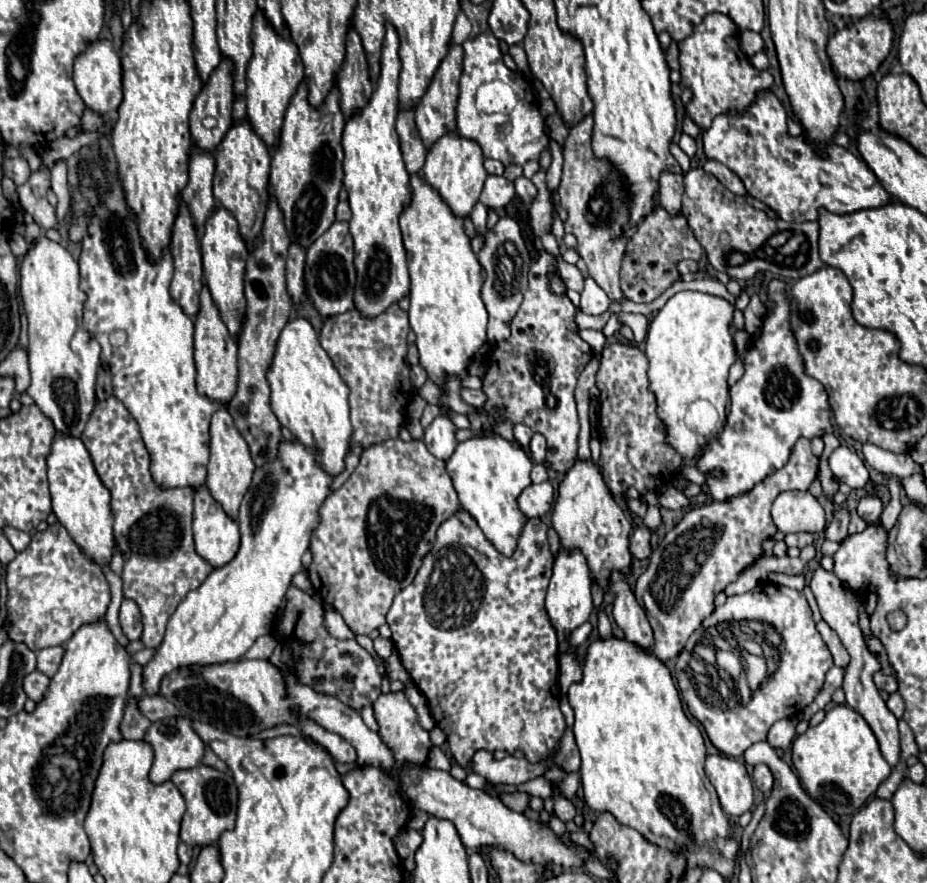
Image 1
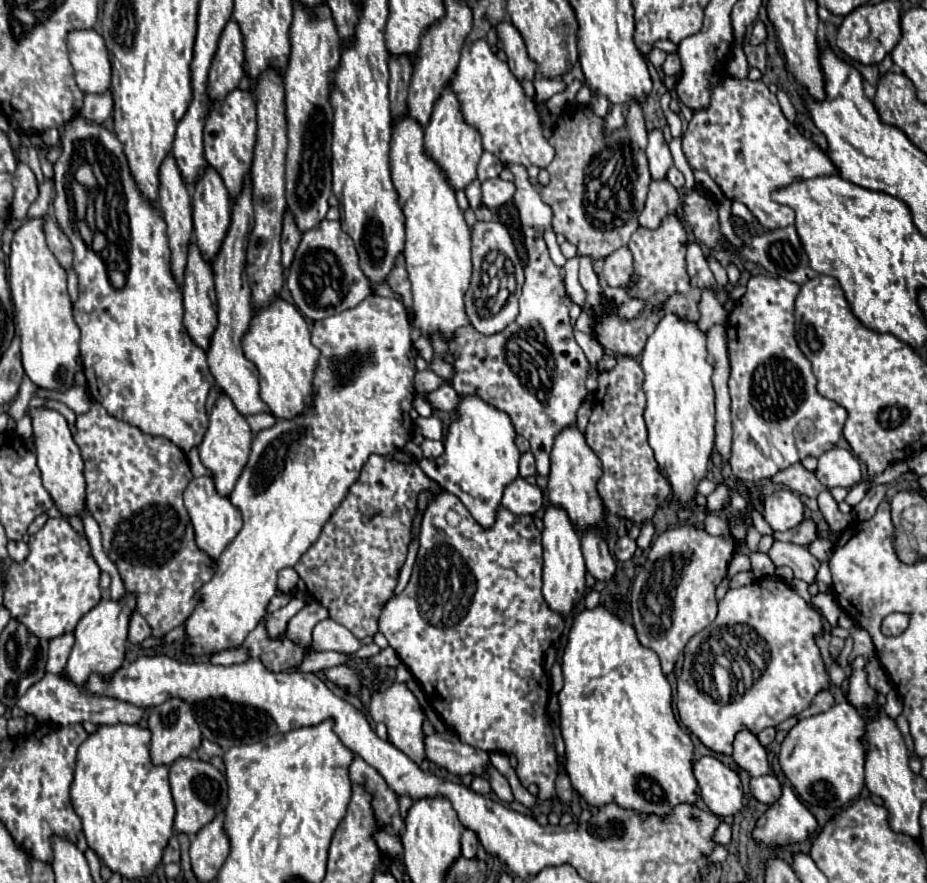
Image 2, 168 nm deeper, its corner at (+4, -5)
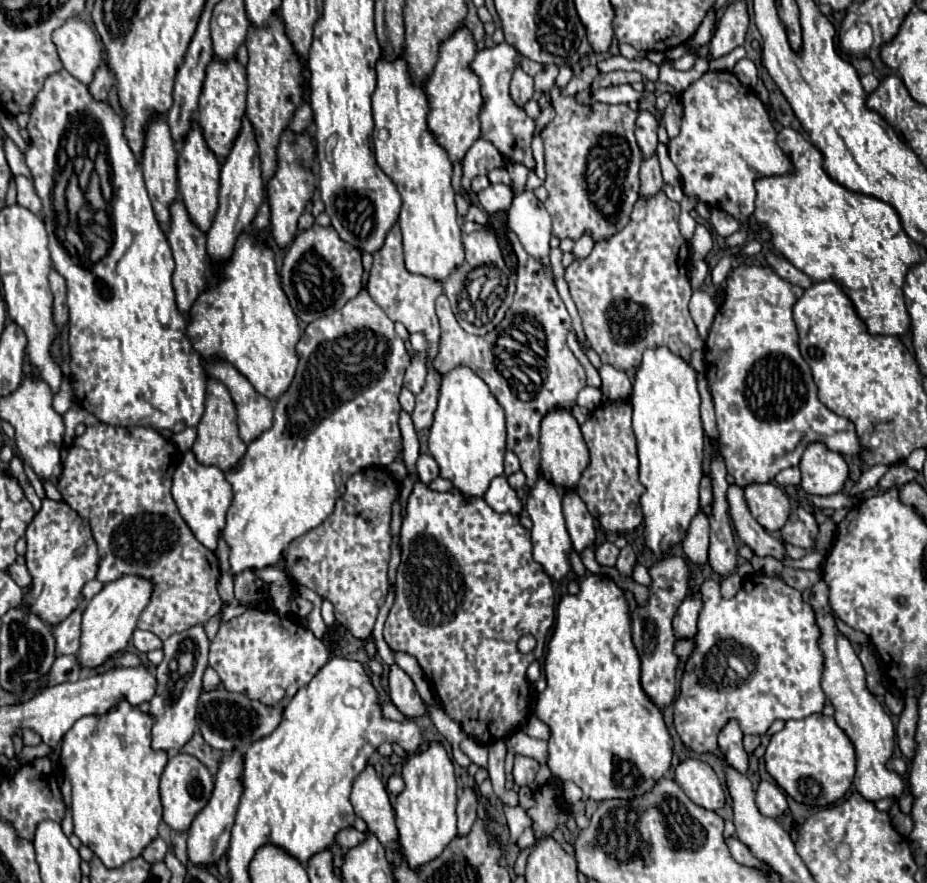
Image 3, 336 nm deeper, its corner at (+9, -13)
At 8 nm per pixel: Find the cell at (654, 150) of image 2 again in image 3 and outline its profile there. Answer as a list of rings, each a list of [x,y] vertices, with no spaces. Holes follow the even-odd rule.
[[[640,110],[638,120],[636,120],[636,140],[638,140],[638,146],[640,146],[644,158],[654,156],[654,152],[656,152],[656,146],[658,146],[656,130],[658,130],[656,118],[650,112]]]

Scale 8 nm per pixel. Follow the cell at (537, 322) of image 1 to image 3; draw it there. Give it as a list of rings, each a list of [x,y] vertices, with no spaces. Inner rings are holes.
[[[510,232],[508,238],[518,256],[518,270],[514,304],[506,312],[506,318],[486,336],[468,334],[452,314],[446,294],[440,294],[436,300],[436,314],[442,338],[434,366],[440,374],[448,374],[458,366],[468,366],[488,384],[490,392],[506,412],[508,450],[520,458],[526,486],[534,488],[540,468],[540,422],[554,410],[572,410],[578,392],[586,386],[586,370],[566,344],[572,318],[558,296],[552,266],[544,266],[530,256],[514,232]]]

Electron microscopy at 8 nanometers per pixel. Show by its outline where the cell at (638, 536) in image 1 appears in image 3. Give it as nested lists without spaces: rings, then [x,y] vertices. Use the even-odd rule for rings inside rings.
[[[604,542],[602,546],[596,548],[596,560],[602,566],[616,566],[618,554],[620,554],[620,550],[612,542]]]

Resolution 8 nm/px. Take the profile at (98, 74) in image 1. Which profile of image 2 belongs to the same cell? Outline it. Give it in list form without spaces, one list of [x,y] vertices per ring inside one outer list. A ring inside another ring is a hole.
[[[93,28],[71,30],[67,48],[79,90],[85,94],[105,92],[111,86],[111,62],[103,36]]]

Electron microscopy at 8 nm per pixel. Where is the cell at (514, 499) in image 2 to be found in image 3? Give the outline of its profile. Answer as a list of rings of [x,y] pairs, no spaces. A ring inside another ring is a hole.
[[[504,476],[494,478],[494,482],[490,484],[490,490],[484,494],[484,500],[492,510],[512,514],[512,516],[518,516],[524,508],[518,494],[514,492],[514,488],[508,484]]]

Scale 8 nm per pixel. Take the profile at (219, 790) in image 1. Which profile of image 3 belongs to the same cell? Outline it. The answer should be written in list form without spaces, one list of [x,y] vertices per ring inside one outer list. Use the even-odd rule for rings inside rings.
[[[182,752],[178,756],[170,758],[162,772],[162,778],[160,778],[160,798],[162,798],[162,806],[164,806],[164,822],[172,830],[186,832],[192,826],[192,820],[196,818],[196,814],[208,804],[212,790],[214,790],[214,780],[202,762],[198,762],[190,754],[182,754]]]

